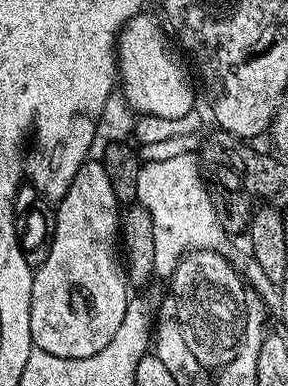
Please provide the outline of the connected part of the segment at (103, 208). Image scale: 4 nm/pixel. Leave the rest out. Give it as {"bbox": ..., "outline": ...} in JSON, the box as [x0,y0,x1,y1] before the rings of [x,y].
{"bbox":[30,160,128,360],"outline":[[[87,160],[72,176],[68,192],[56,203],[56,228],[48,260],[34,270],[30,301],[30,341],[35,351],[81,360],[96,356],[116,336],[128,305],[128,274],[120,257],[120,203],[101,161]]]}

